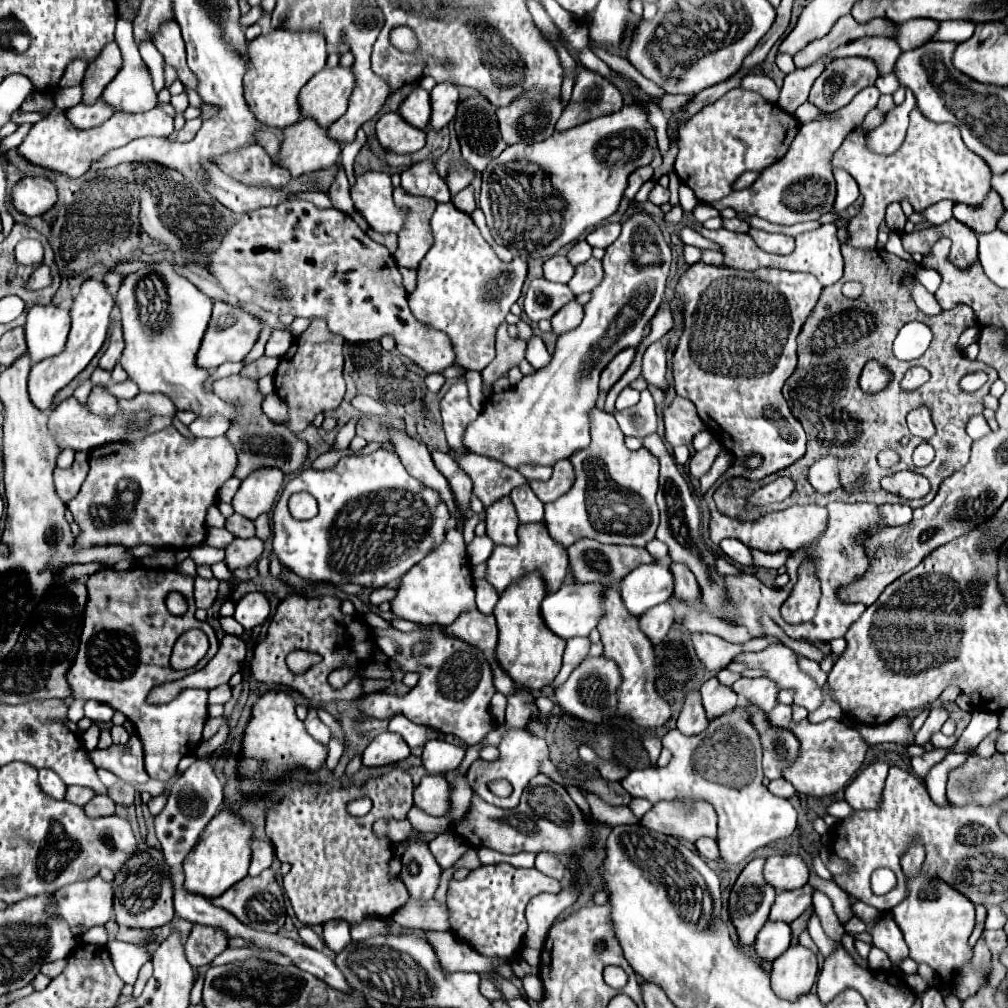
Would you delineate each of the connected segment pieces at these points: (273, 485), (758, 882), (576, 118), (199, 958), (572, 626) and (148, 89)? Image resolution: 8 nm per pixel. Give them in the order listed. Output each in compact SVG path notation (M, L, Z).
M259 468L259 472L253 472L241 482L241 488L237 490L231 504L237 514L255 520L259 514L273 508L281 484L283 472L277 468Z
M765 858L751 860L731 890L729 910L743 944L755 942L777 896L777 890L763 876L763 864Z
M579 70L571 102L563 110L557 130L559 132L569 130L597 116L619 112L621 108L623 108L623 96L609 80L601 78L595 72Z
M195 924L187 942L185 954L193 968L209 966L217 954L221 954L229 946L229 938L221 928Z
M589 582L589 584L563 584L557 592L547 594L545 600L541 602L541 616L555 632L557 636L569 640L575 636L589 636L593 628L597 628L601 616L603 616L603 602L605 602L605 592L611 588L611 584L603 582Z
M139 52L123 56L123 68L101 94L117 112L147 112L159 104L151 72Z

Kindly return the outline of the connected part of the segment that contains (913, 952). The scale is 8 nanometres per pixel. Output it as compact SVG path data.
M915 844L911 852L905 852L901 856L901 868L907 876L909 896L901 904L897 904L891 914L905 936L905 942L909 946L909 958L913 958L917 964L929 964L935 970L939 984L951 988L957 972L973 958L969 936L975 926L975 906L967 896L957 892L947 882L931 878L923 870L923 862L925 850L919 844Z

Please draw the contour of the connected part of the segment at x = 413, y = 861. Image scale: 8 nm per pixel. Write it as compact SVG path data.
M413 842L401 856L403 868L399 872L401 880L409 890L411 900L427 902L435 896L441 880L441 868L425 844Z

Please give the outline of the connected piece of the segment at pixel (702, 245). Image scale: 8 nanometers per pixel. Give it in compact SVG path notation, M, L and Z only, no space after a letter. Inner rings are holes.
M687 226L681 228L677 234L679 234L679 238L686 245L695 246L700 249L719 250L719 248L715 248L715 244L711 244L709 240L705 240L703 236L699 236L695 230L691 230L691 228L687 228Z

